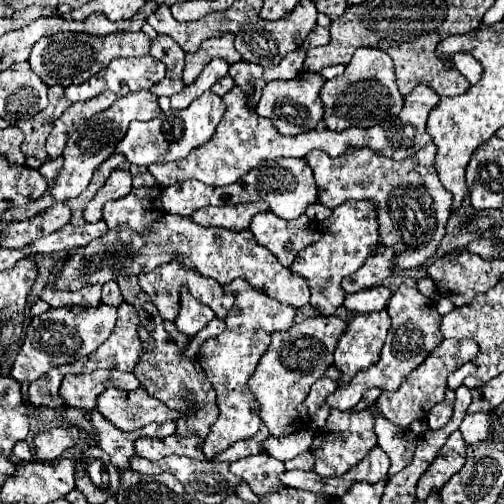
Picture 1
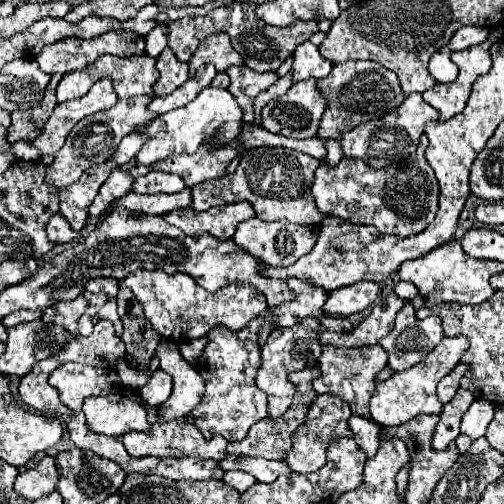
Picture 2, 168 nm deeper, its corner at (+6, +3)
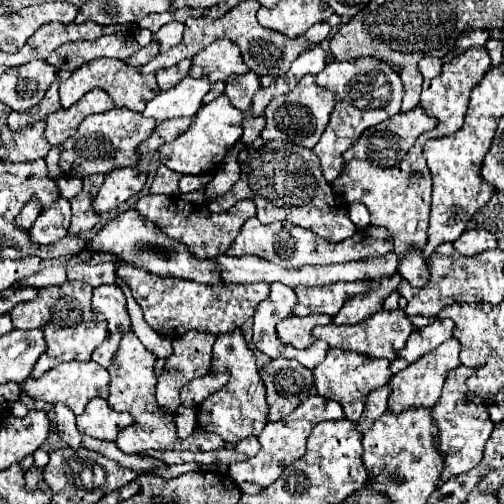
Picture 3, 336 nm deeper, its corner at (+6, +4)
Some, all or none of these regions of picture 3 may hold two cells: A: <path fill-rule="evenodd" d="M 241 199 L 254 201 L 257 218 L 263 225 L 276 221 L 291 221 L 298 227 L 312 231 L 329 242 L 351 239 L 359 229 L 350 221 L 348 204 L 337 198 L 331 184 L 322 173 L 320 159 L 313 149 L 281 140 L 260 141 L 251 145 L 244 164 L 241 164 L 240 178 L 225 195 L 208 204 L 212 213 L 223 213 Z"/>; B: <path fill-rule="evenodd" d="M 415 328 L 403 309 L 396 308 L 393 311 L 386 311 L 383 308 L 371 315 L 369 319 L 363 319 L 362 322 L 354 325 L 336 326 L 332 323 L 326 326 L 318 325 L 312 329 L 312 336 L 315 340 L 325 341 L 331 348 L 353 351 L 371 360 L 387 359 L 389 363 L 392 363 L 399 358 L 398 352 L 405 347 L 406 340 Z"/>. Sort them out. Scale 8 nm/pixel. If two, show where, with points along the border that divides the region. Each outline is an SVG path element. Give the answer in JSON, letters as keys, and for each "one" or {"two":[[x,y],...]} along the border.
{"A":"one","B":"one"}

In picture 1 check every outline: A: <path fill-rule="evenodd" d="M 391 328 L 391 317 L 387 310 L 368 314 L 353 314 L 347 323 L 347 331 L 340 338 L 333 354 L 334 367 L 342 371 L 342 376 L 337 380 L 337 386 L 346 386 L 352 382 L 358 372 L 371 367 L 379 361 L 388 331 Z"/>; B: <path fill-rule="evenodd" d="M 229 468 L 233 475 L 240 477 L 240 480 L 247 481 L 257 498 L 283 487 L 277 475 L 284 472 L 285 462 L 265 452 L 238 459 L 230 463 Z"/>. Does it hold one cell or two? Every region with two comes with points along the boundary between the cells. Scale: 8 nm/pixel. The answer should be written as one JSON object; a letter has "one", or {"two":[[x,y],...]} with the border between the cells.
{"A":"one","B":"one"}

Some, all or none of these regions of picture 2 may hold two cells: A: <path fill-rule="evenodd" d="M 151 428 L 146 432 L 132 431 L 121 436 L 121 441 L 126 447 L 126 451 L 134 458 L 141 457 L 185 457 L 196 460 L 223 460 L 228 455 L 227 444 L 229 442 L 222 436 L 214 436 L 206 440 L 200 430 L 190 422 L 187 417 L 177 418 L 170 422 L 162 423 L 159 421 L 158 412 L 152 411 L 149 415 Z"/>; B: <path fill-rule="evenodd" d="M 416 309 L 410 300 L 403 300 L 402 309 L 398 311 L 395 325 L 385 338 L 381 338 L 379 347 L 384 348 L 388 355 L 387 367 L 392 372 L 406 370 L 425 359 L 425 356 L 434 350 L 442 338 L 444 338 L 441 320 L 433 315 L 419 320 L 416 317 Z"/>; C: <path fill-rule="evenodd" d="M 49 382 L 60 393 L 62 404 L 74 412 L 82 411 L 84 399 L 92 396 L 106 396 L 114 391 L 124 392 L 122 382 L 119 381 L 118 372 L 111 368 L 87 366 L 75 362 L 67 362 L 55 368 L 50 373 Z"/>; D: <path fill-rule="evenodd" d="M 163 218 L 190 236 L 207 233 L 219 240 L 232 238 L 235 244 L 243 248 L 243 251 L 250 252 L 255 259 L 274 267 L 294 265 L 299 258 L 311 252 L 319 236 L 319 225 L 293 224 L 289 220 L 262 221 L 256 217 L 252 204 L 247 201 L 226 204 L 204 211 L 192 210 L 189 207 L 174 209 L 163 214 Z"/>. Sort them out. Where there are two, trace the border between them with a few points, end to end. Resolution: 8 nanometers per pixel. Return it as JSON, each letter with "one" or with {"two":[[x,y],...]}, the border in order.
{"A":"one","B":"one","C":"one","D":{"two":[[255,217],[243,220],[235,228],[232,237]]}}

